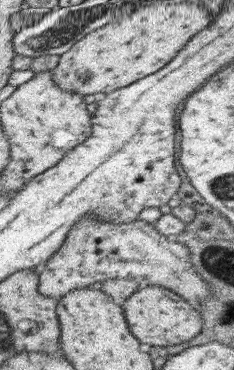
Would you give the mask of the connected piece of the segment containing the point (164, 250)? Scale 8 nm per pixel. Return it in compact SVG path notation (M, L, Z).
M83 217L77 224L73 224L69 228L59 250L53 252L50 259L41 266L40 272L38 272L38 292L43 296L53 296L58 300L61 296L65 296L73 290L86 288L87 285L94 282L113 278L134 279L142 276L143 279L147 279L149 285L157 284L161 288L181 294L185 301L189 302L191 306L195 306L195 310L200 311L199 301L206 300L213 290L203 283L197 272L193 270L189 250L190 247L179 244L179 241L169 240L159 234L153 225L145 224L137 217L133 222L127 222L127 224L111 224L111 222L101 222L99 218Z

